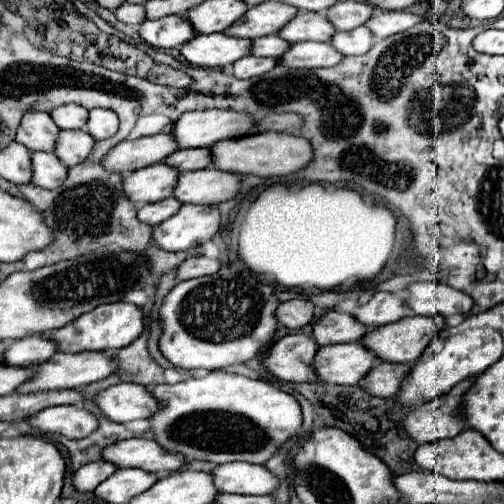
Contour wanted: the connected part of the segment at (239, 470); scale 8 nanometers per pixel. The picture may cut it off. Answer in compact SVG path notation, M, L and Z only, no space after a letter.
M225 463L215 467L215 483L219 491L241 495L271 495L279 487L279 477L267 467L251 463Z

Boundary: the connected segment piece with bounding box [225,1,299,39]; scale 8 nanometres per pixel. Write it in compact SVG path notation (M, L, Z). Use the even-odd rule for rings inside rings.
M265 1L265 3L251 7L225 33L233 35L233 37L245 37L247 35L247 39L257 39L255 35L249 37L249 33L273 35L273 33L279 33L281 27L285 27L297 13L299 13L299 9L293 5L285 5L281 1Z

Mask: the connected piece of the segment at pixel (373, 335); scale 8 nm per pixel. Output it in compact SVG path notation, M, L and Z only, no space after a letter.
M405 317L397 323L383 325L367 333L361 343L375 351L381 361L415 363L427 345L445 329L441 317Z

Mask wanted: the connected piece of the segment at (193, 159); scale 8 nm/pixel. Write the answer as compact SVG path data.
M197 147L197 149L179 149L171 157L165 159L167 165L183 171L195 171L195 169L205 169L213 161L213 155L209 147Z

